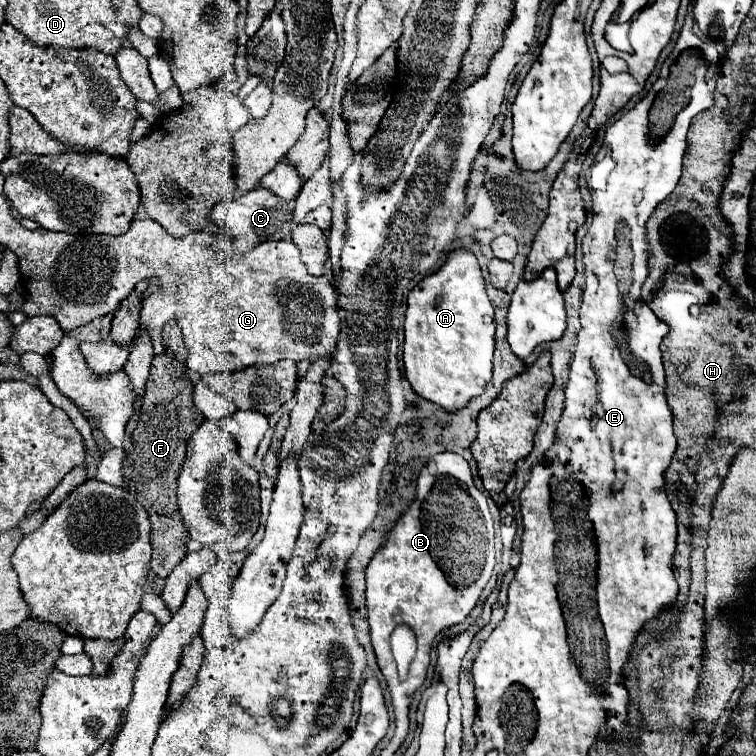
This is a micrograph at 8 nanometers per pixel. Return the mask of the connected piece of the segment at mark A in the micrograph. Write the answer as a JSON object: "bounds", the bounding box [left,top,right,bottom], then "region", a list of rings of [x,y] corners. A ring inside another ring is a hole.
{"bounds":[404,249,494,411],"region":[[[468,249],[452,251],[436,273],[424,277],[408,293],[404,321],[404,369],[412,389],[420,397],[444,407],[446,411],[458,411],[466,407],[472,397],[484,393],[484,387],[492,377],[494,329],[494,309],[486,295],[486,285],[476,255]]]}

